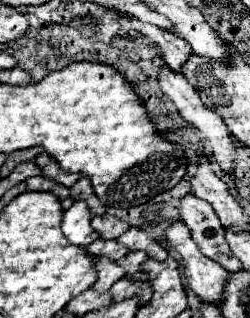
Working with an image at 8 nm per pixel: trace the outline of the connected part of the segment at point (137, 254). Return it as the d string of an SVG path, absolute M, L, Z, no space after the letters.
M131 251L131 253L127 253L125 257L121 257L121 259L117 261L117 265L127 271L127 275L125 275L127 279L131 279L131 281L135 281L135 279L137 279L137 281L143 281L145 275L139 271L139 269L141 269L139 265L141 265L145 259L147 259L147 255L145 255L143 251Z

